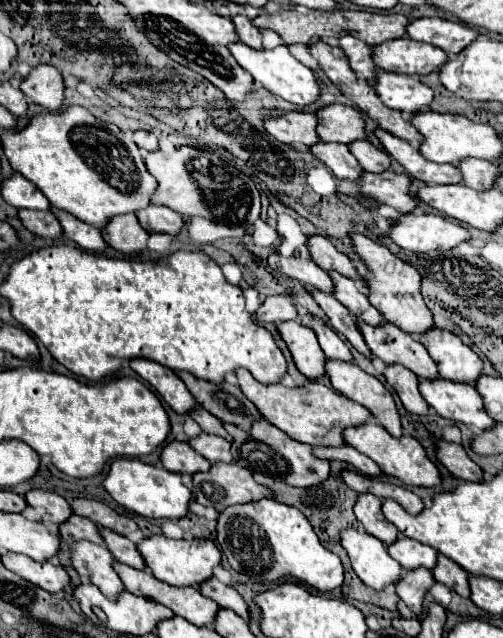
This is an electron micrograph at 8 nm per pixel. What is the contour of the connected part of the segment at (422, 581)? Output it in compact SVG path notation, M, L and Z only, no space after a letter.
M416 568L416 570L404 570L402 578L394 584L400 600L414 612L422 614L422 600L426 590L434 584L432 572L426 568Z

